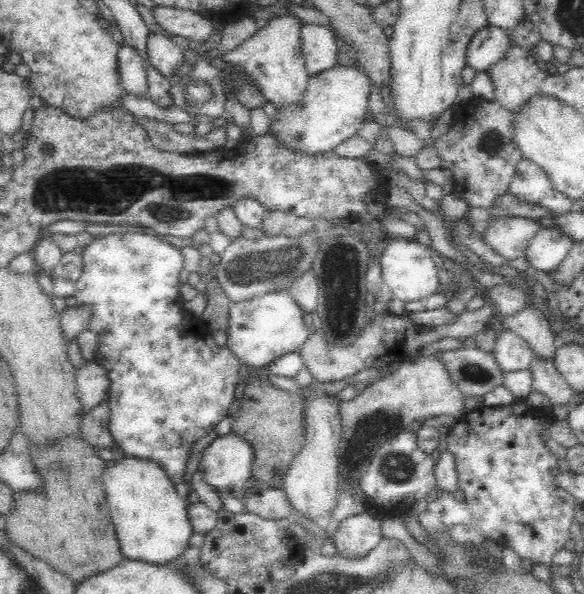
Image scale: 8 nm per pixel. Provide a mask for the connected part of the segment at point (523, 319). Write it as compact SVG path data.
M526 306L522 311L502 318L497 325L519 335L538 360L552 360L555 356L559 343L538 309Z

